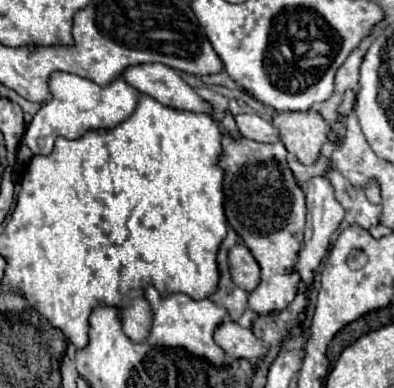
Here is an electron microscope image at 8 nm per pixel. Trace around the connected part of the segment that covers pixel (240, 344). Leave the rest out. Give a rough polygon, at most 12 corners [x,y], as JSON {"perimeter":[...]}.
{"perimeter":[[234,321],[216,327],[214,341],[228,357],[260,359],[268,347]]}

